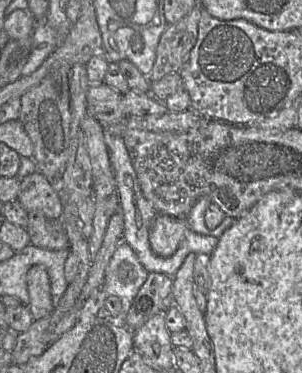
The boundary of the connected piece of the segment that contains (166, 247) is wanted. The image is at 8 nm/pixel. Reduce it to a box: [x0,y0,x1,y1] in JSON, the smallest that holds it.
[149,213,187,256]

